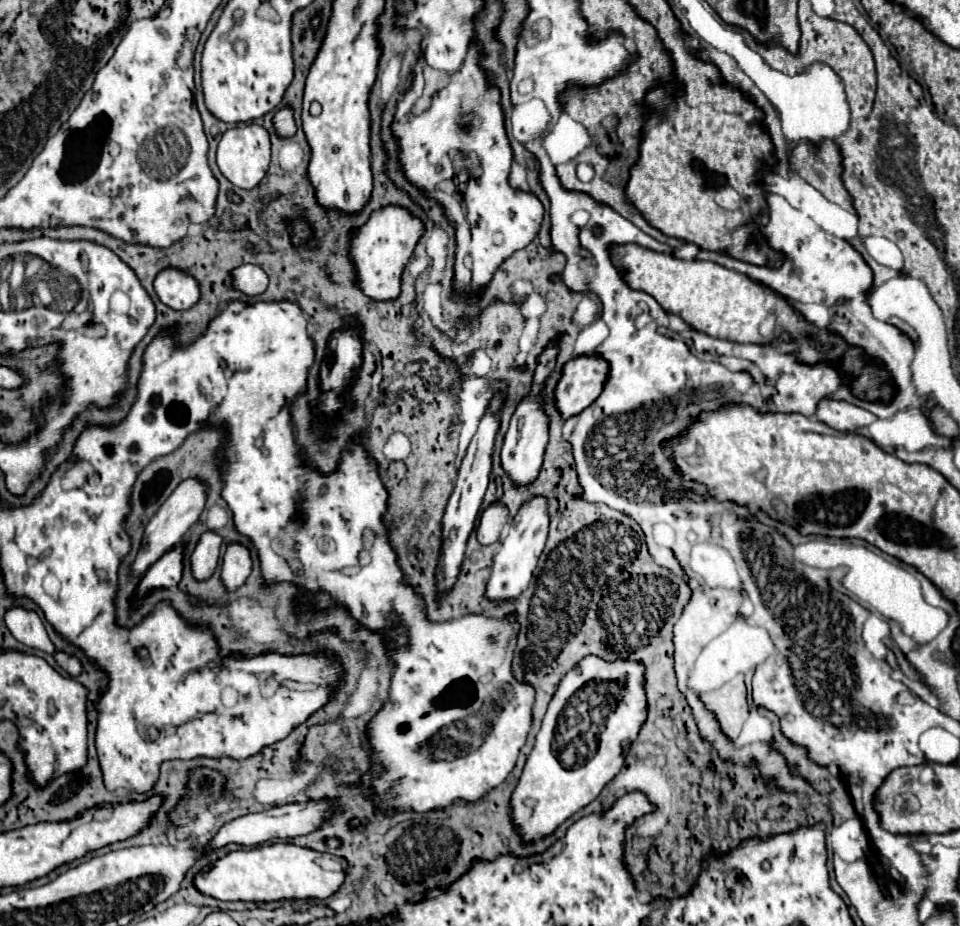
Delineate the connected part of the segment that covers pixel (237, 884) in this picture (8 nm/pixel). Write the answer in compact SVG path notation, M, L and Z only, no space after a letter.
M270 844L252 850L228 852L210 868L194 878L196 888L216 900L244 900L244 902L276 902L276 900L326 900L344 884L348 870L346 858L300 848L294 844Z

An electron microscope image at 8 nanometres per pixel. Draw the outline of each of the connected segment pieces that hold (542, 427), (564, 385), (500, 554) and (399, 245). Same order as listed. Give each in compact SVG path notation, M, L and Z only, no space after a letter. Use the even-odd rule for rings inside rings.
M550 346L540 354L532 392L530 392L528 398L524 398L518 404L518 408L516 408L512 420L510 420L510 428L506 432L506 438L504 438L500 460L502 460L504 472L508 474L508 478L512 480L514 486L530 486L538 478L540 468L542 468L542 456L544 456L544 448L546 448L546 442L548 442L548 418L544 416L544 412L540 408L540 394L542 394L542 386L544 386L548 374L554 368L556 352L558 352L556 346Z
M598 356L572 358L556 384L556 410L566 420L588 408L602 392L608 364Z
M538 496L530 504L520 508L520 512L516 514L516 518L512 520L512 524L508 528L508 534L504 536L504 540L500 540L500 548L494 554L492 572L486 582L486 590L484 590L484 596L490 602L506 604L506 602L516 602L520 598L520 594L528 588L528 584L532 580L532 574L534 574L538 556L542 554L546 536L548 536L546 500Z
M388 206L370 216L370 222L352 240L352 256L358 270L360 288L374 300L392 300L400 294L400 272L410 260L424 226L400 206ZM370 226L370 228L368 228Z

